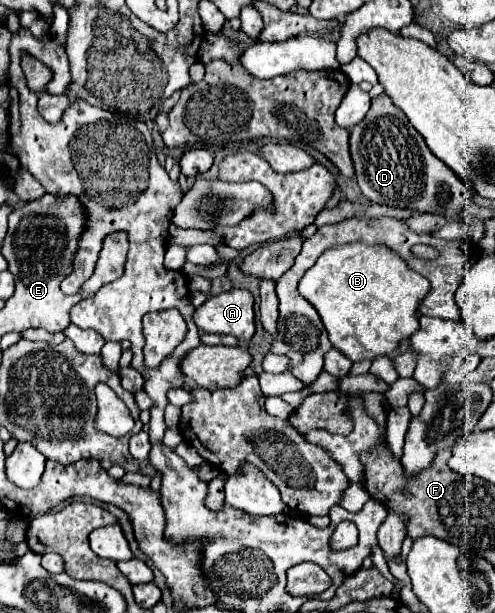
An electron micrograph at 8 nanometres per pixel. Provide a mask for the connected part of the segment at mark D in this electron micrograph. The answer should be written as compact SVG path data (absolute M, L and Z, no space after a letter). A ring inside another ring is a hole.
M386 94L376 96L364 120L350 130L350 156L358 186L372 204L416 210L418 214L440 214L446 220L460 222L460 212L474 202L476 192L464 186L464 182L428 150L424 138L420 138Z

